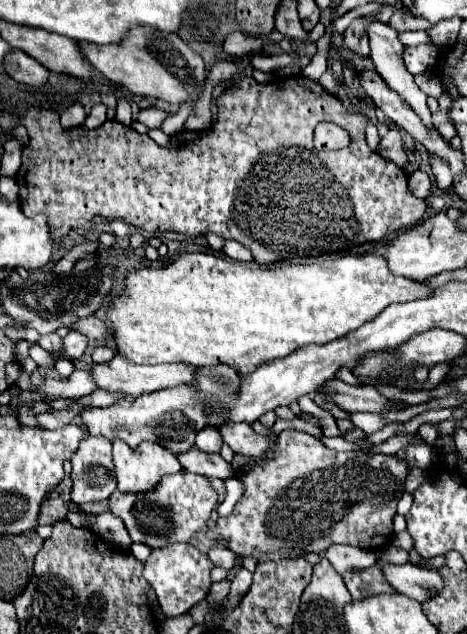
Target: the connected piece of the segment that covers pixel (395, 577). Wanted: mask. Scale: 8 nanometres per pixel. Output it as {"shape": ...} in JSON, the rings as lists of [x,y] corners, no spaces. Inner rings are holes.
{"shape":[[[383,562],[383,576],[385,580],[397,590],[417,602],[425,602],[427,598],[435,596],[441,588],[441,578],[433,570],[425,570],[415,564],[389,564]]]}

